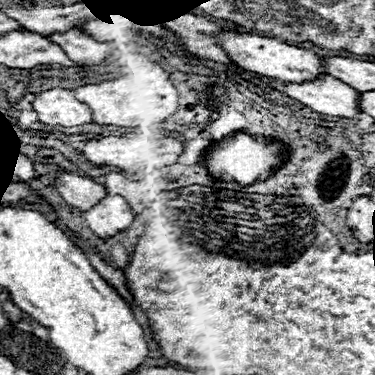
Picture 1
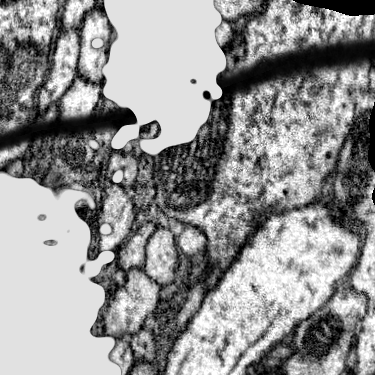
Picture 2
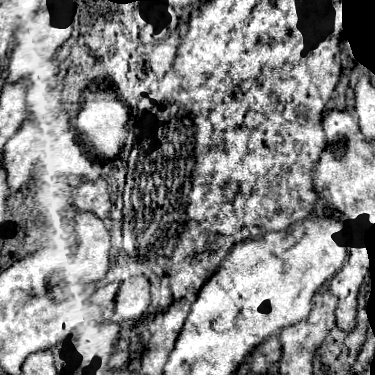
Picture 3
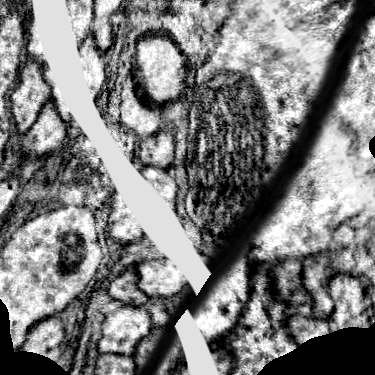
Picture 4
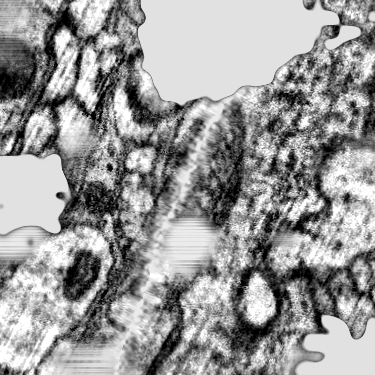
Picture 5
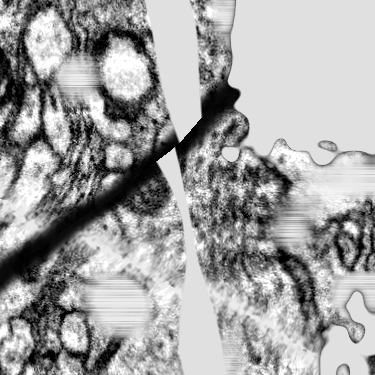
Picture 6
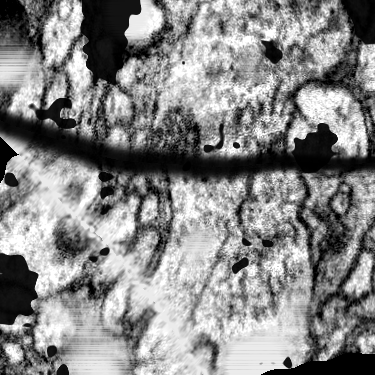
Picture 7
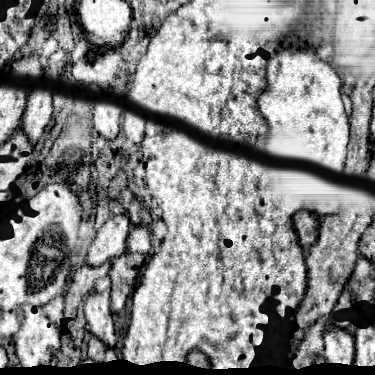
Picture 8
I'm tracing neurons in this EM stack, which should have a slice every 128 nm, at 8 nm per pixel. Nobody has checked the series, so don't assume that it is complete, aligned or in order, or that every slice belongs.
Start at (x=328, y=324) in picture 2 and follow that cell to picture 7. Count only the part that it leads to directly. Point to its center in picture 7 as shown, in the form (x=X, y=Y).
(x=340, y=204)

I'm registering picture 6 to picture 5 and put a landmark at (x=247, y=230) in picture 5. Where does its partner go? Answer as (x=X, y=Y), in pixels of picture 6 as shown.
(x=202, y=205)

